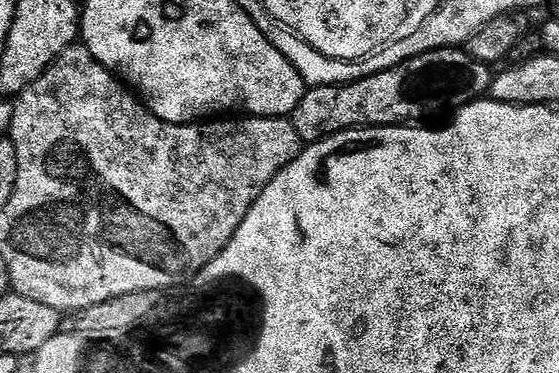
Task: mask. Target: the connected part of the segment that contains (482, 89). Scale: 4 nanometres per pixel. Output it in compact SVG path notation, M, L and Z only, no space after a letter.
M441 48L351 84L311 87L288 119L303 145L309 146L352 128L410 126L441 112L453 114L473 100L483 99L489 93L491 79L491 65L472 59L465 50Z

